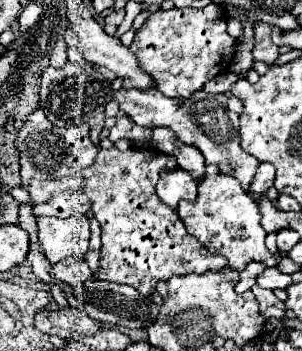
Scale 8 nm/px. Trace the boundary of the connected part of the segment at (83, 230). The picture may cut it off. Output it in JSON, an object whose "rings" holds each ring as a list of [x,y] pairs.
{"rings":[[[85,214],[65,220],[37,216],[35,220],[39,226],[39,244],[51,264],[69,256],[85,256],[89,248],[89,218]]]}

